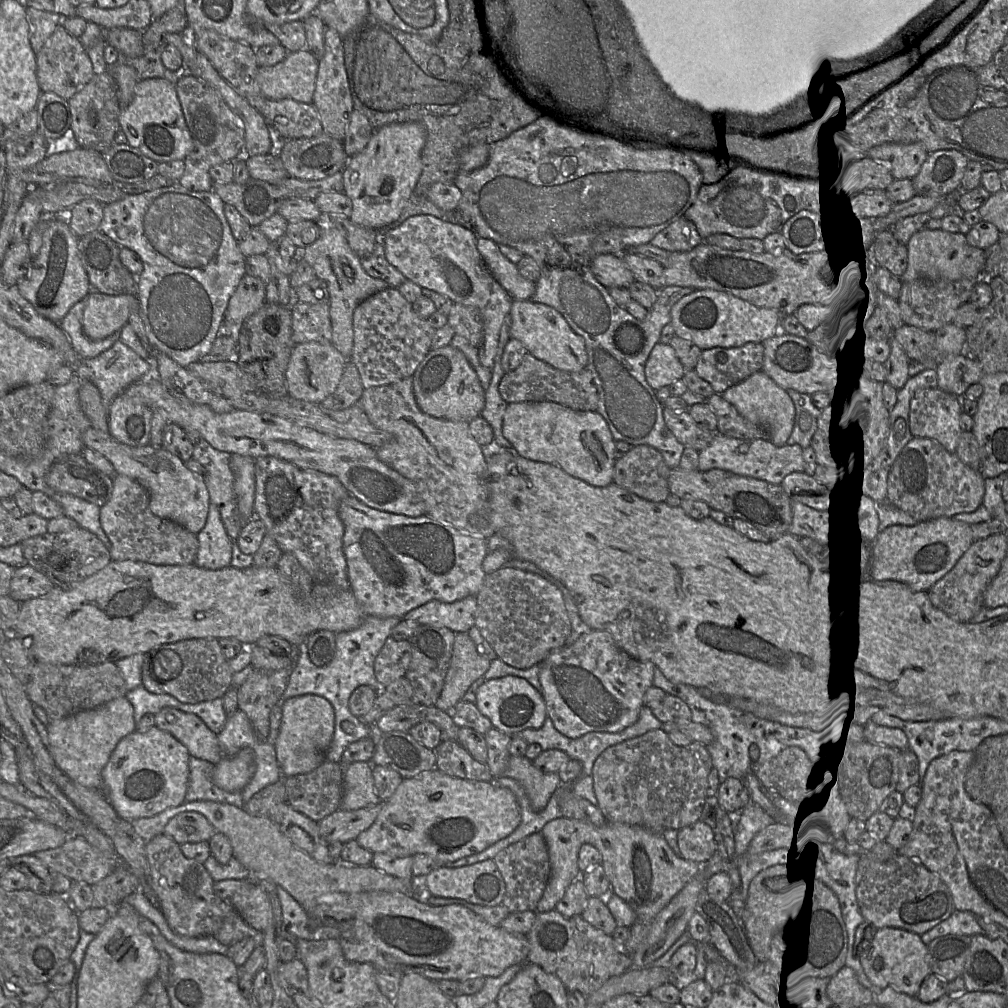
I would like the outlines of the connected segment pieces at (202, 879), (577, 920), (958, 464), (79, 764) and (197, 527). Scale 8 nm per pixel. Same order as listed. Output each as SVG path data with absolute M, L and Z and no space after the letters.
M160 834L146 842L146 857L150 869L151 886L159 900L159 909L170 928L184 936L213 936L225 915L232 910L229 901L215 895L214 880L203 864L184 856L170 837Z
M556 910L537 912L527 934L527 941L527 962L540 966L547 973L555 974L566 990L579 991L585 997L631 966L627 947L589 924L581 916L564 917Z
M913 437L896 458L887 479L887 499L890 505L908 513L917 522L974 512L982 505L984 495L985 477L981 471L967 466L956 453L948 452L937 441L929 438Z
M126 696L52 721L47 726L51 754L59 769L77 784L102 793L103 768L119 741L136 730L133 706Z
M93 427L83 433L82 441L85 447L104 455L112 463L116 474L126 475L147 489L150 496L149 508L154 515L174 521L196 535L204 528L211 503L206 483L178 457L151 444L142 447L123 444L110 433L103 433Z

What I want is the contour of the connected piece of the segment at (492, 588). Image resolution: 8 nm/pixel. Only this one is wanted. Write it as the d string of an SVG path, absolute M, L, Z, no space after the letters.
M508 566L486 574L476 594L475 626L495 651L497 658L518 669L527 669L539 664L551 651L566 645L571 631L570 619L560 589L540 575Z

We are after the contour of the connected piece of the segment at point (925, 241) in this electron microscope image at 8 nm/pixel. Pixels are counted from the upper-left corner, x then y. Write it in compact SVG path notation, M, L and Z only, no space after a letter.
M922 229L912 235L907 245L908 262L901 283L915 280L983 280L985 251L970 245L962 234L939 230Z

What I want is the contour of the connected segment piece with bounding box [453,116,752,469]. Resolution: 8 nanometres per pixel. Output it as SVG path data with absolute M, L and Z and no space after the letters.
M540 116L533 123L514 131L508 137L490 144L489 157L484 166L470 172L458 172L456 174L453 184L461 191L461 199L456 210L459 210L470 217L473 223L473 231L478 237L492 240L496 244L504 244L513 247L522 252L524 256L530 256L536 261L540 270L540 276L535 282L536 290L530 300L554 308L564 317L574 333L580 335L584 339L588 356L586 369L590 371L593 383L598 392L598 408L596 411L606 421L613 439L615 441L626 442L632 447L649 445L662 454L668 467L675 469L679 467L680 459L685 447L677 440L664 422L663 404L658 401L655 390L647 383L645 378L645 363L651 350L659 342L663 327L671 322L670 311L673 305L683 296L690 294L695 289L682 286L664 286L658 290L657 299L653 306L647 310L647 316L643 320L638 320L624 308L621 308L615 303L609 295L608 290L595 279L589 265L591 260L598 255L621 255L625 254L624 252L630 247L649 244L660 231L684 215L688 207L694 202L697 189L701 183L712 183L737 170L752 170L734 159L718 157L715 155L705 156L705 154L708 153L682 146L675 146L675 151L669 151L664 148L653 147L653 141L646 141L635 136L638 134L630 134L623 131L619 131L619 133L623 136L636 139L630 141L629 144L613 136L582 131L571 125L557 122L551 117Z

